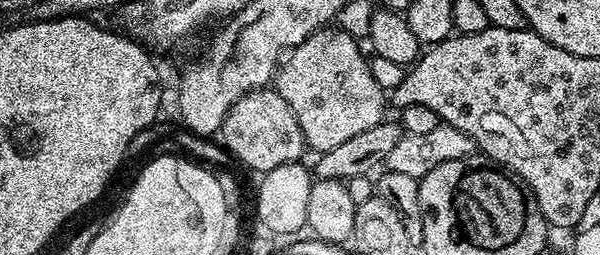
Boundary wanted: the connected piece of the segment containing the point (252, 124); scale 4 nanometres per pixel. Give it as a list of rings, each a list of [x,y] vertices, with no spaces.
[[[265,86],[248,92],[238,102],[230,106],[219,135],[224,136],[224,144],[245,164],[253,168],[256,174],[274,170],[274,166],[295,164],[306,152],[302,128],[294,118],[294,110],[286,106],[286,98],[271,87]]]

